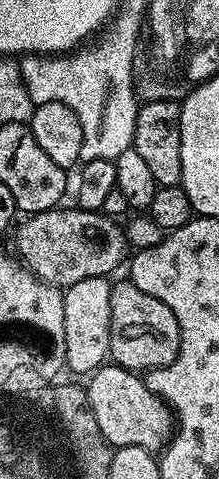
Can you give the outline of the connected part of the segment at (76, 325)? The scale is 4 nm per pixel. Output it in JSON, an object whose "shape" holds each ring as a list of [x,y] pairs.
{"shape":[[[106,276],[87,277],[63,291],[63,337],[65,338],[65,367],[75,374],[88,376],[110,358],[111,293],[113,283]]]}

